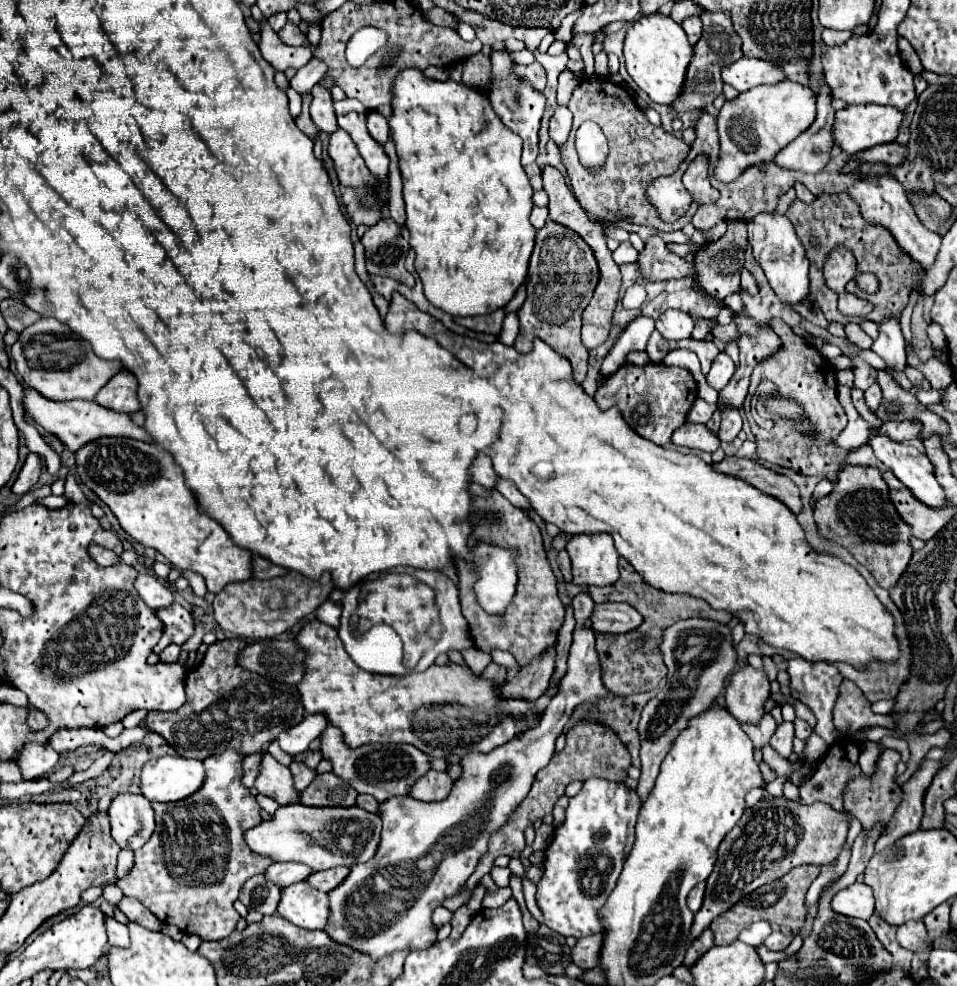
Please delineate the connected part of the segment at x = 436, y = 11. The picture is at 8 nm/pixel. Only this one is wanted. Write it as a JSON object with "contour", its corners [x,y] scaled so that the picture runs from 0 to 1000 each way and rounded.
{"contour":[[[454,7],[454,9],[449,9],[449,11],[443,11],[443,15],[445,15],[445,19],[449,19],[454,25],[468,27],[468,29],[476,29],[479,23],[481,23],[481,19],[479,19],[476,15],[468,13],[468,11],[460,9],[460,7]]]}

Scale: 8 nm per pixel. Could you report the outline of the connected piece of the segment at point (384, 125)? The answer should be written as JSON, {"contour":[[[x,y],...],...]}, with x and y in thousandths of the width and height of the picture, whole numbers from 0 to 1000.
{"contour":[[[387,113],[387,115],[385,115],[385,133],[387,133],[387,139],[389,139],[393,145],[401,147],[401,145],[405,143],[405,135],[408,135],[405,123],[403,123],[399,117],[395,117],[393,113]]]}

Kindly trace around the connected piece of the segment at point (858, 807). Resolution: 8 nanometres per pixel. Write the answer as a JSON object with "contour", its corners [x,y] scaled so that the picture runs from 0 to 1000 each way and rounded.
{"contour":[[[926,760],[920,770],[917,770],[917,780],[911,788],[903,790],[903,788],[894,788],[890,794],[888,794],[888,800],[884,800],[884,812],[882,812],[882,818],[884,820],[890,820],[892,829],[901,835],[901,841],[903,845],[907,845],[909,841],[913,841],[915,837],[926,837],[932,829],[932,825],[936,823],[936,818],[940,816],[943,808],[945,808],[945,802],[934,794],[934,782],[936,782],[936,776],[940,772],[940,764],[936,760]]]}

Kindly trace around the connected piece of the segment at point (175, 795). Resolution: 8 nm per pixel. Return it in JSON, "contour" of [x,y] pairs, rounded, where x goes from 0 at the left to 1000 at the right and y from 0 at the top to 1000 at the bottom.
{"contour":[[[171,766],[148,778],[146,802],[155,812],[188,812],[211,796],[211,788],[211,772]]]}

